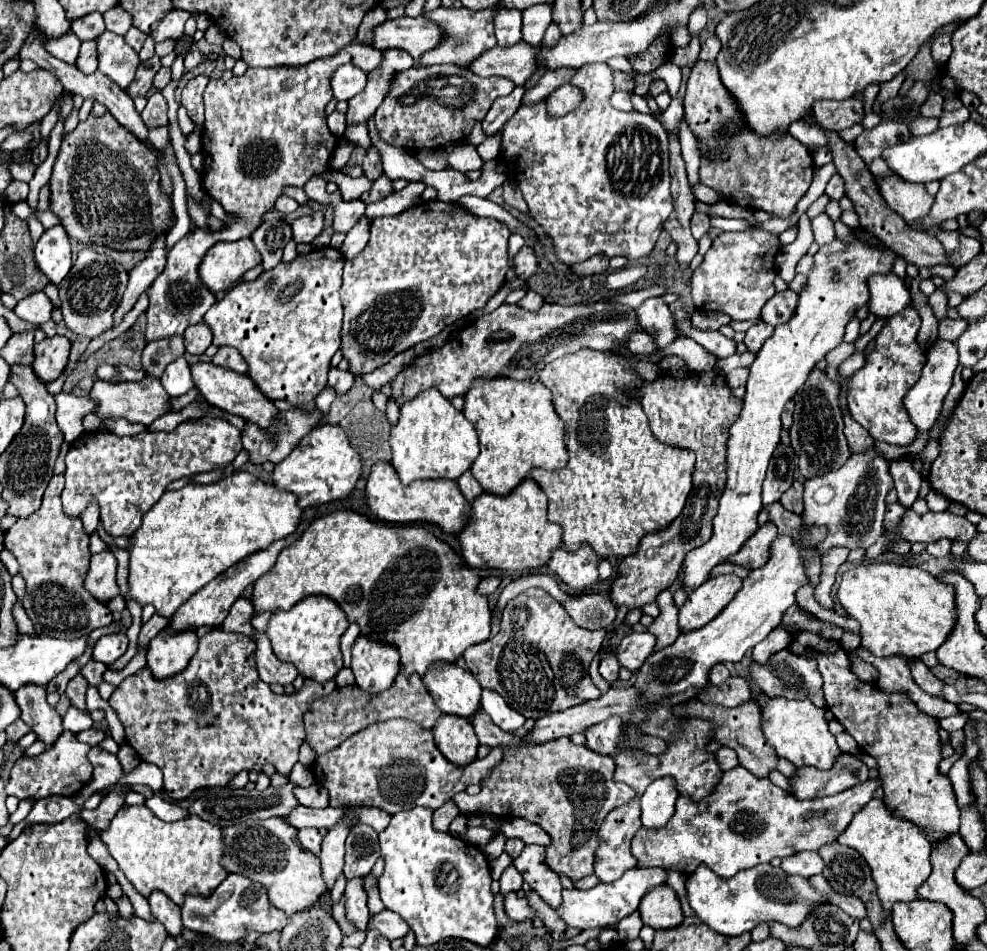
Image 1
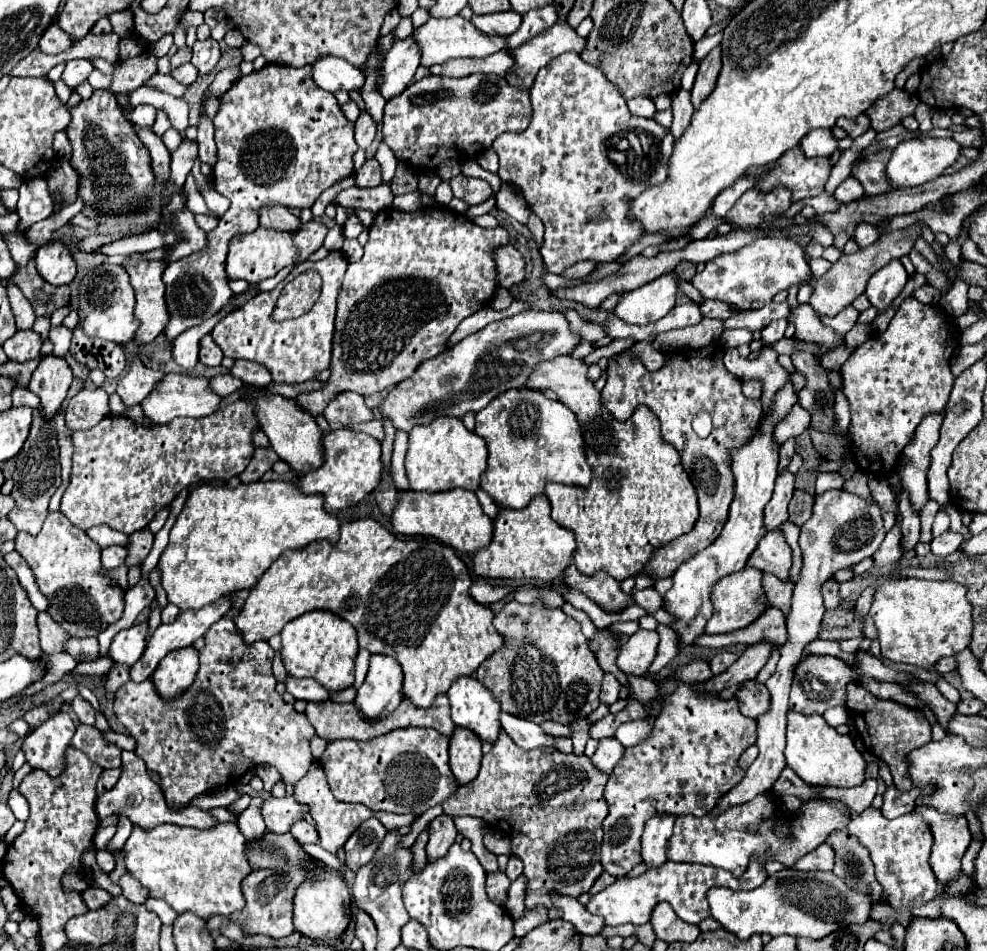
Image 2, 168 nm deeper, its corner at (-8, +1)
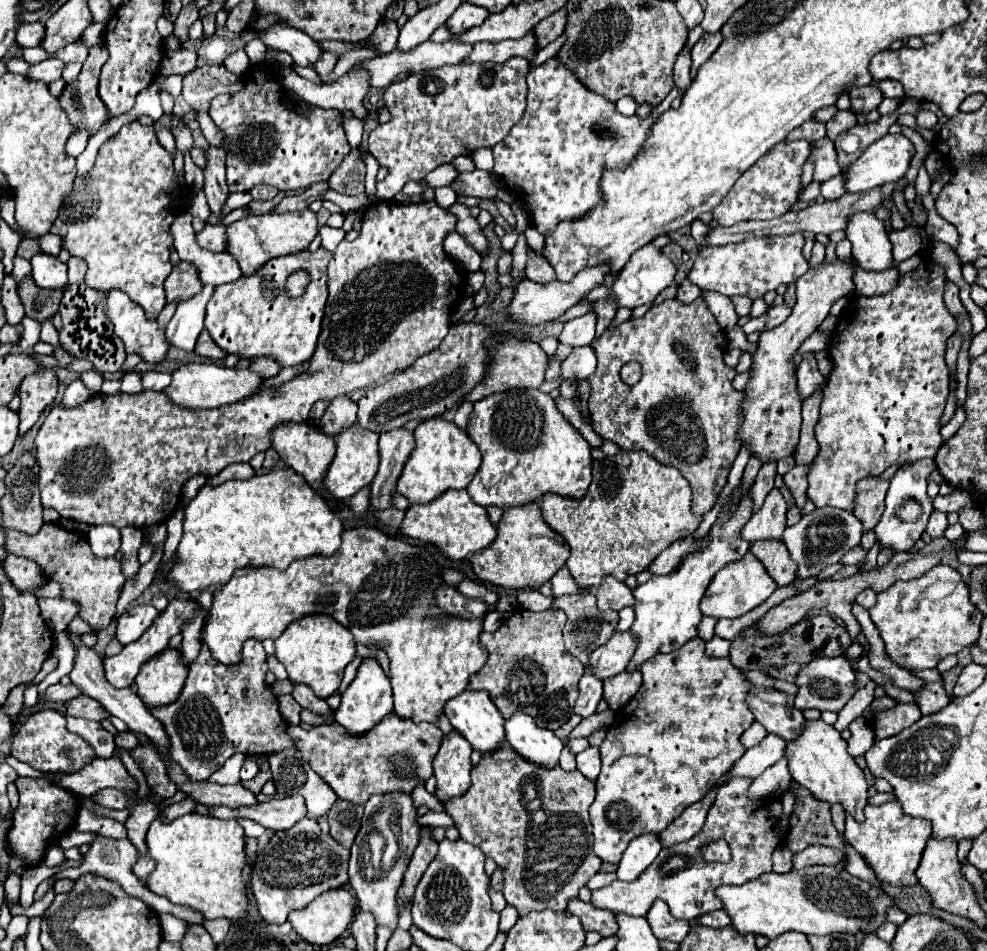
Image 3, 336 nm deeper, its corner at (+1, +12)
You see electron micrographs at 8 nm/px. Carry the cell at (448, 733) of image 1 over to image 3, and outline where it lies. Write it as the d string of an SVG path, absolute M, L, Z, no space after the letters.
M458 732L444 736L440 752L434 758L434 776L438 780L434 796L444 804L450 798L462 796L470 788L470 762L472 748Z

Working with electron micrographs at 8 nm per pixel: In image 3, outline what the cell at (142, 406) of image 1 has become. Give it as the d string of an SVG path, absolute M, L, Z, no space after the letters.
M186 364L172 374L172 384L164 390L174 404L186 408L218 408L242 402L260 390L264 378L252 370L230 370L216 364Z

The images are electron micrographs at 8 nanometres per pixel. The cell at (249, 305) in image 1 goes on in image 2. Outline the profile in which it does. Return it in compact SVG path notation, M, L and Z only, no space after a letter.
M329 251L329 255L317 263L311 263L311 261L299 263L289 277L295 277L307 269L317 269L323 275L323 289L313 309L293 321L269 321L283 285L277 285L273 291L255 295L241 309L235 309L227 317L223 317L211 331L213 339L217 341L225 357L257 361L271 371L273 383L287 383L287 385L313 381L317 373L321 373L323 369L329 369L331 345L333 345L331 341L335 331L337 295L341 291L343 275L347 271L347 259L341 251Z

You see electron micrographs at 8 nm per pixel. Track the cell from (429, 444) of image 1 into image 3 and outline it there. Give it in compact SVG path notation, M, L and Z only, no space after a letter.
M430 418L414 430L414 436L416 448L408 458L396 486L396 492L408 498L410 504L428 504L446 490L464 490L472 482L474 474L480 468L482 456L476 444L468 440L468 434L464 430L442 418Z

